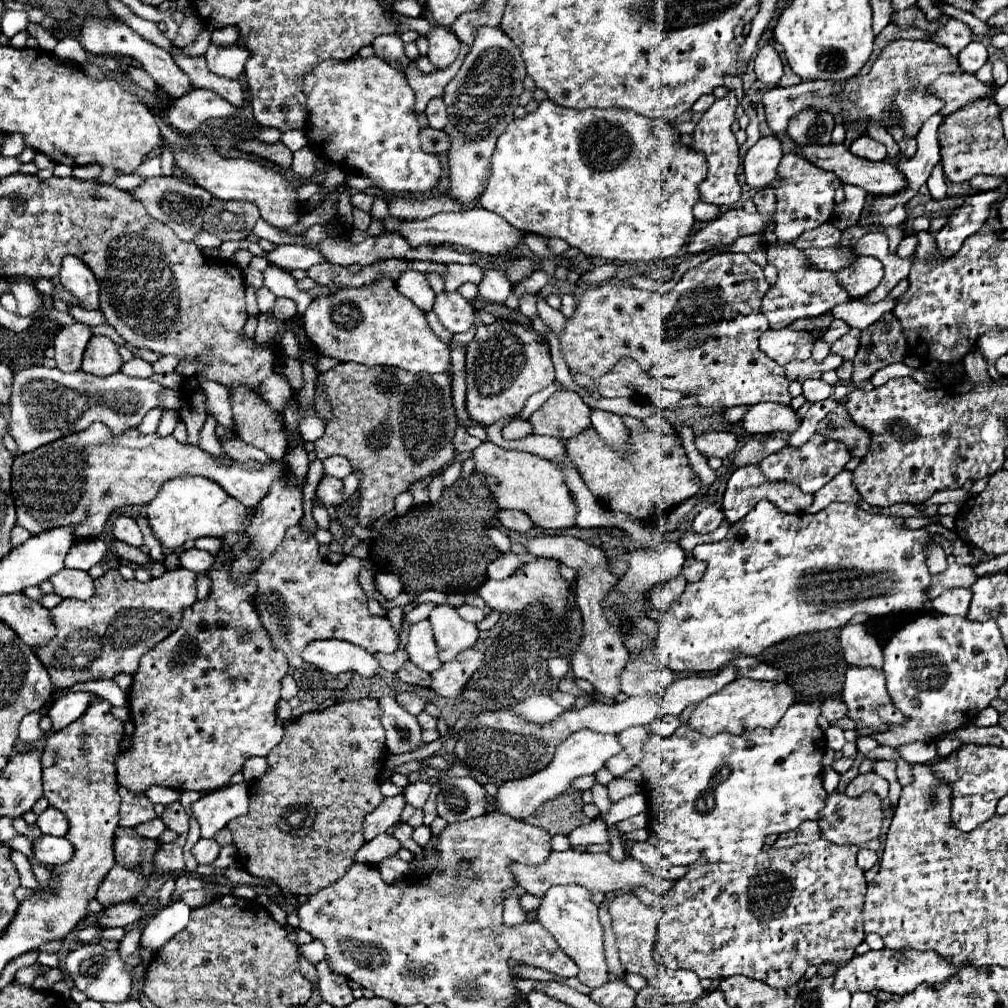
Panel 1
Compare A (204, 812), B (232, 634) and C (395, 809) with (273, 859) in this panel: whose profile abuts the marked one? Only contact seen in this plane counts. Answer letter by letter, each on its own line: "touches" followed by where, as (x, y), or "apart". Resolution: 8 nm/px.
A: touches (247, 807)
B: touches (278, 743)
C: touches (364, 819)

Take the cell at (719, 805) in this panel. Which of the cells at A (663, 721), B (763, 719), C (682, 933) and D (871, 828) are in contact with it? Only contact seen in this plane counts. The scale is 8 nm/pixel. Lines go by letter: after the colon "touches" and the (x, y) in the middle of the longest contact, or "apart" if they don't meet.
A: touches (662, 735)
B: touches (741, 732)
C: touches (728, 862)
D: touches (823, 808)

